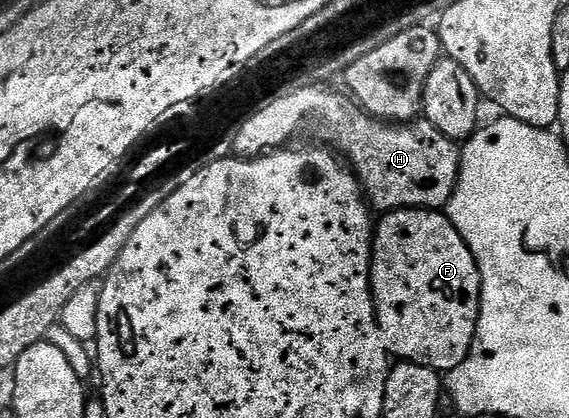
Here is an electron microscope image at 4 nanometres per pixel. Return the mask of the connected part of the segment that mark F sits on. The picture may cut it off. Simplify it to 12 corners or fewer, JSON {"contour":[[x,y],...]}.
{"contour":[[382,213],[369,282],[394,359],[469,355],[481,276],[448,213]]}

